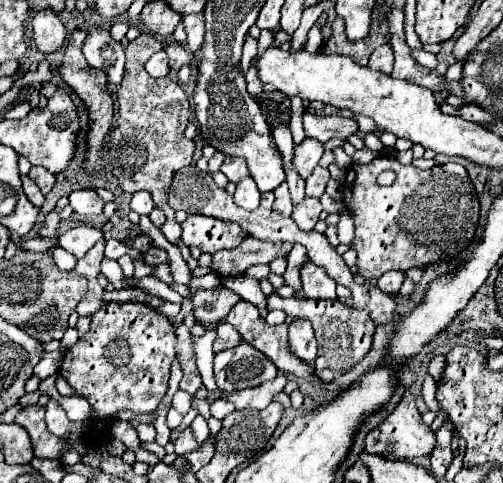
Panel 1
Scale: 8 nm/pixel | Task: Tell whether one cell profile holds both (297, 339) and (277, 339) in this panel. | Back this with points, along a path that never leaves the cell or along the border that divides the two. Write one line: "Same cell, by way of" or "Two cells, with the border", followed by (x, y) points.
Two cells, with the border (289, 325), (289, 350), (298, 359), (301, 359), (304, 363), (312, 365)

